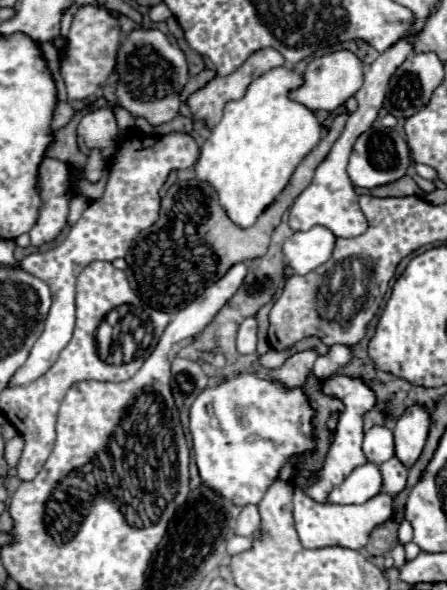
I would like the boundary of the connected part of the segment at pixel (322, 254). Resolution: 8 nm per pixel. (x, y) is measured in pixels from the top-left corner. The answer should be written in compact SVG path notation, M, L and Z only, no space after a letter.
M316 225L308 231L296 231L292 237L286 239L282 249L294 273L306 275L328 261L334 249L334 241L336 237L330 229Z

